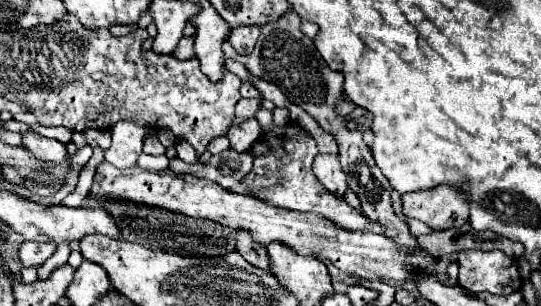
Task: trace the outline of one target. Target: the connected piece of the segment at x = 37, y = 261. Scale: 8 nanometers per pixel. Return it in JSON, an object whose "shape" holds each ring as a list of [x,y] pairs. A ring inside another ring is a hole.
{"shape":[[[23,242],[19,248],[19,260],[25,268],[37,268],[41,266],[53,252],[55,252],[55,242],[39,244],[39,242]]]}

